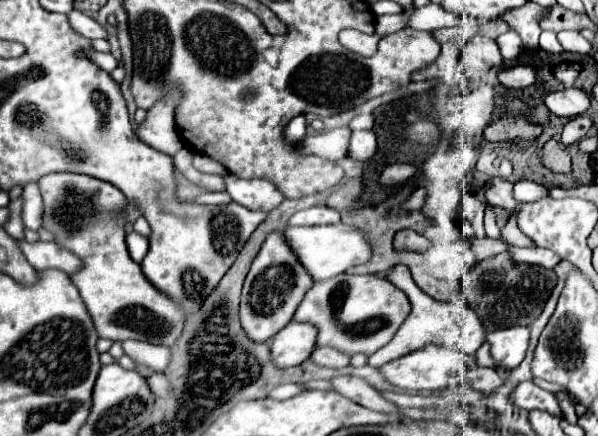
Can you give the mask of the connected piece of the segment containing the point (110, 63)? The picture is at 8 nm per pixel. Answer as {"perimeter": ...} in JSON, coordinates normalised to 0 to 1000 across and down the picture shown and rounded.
{"perimeter":[[[145,117],[145,131],[149,131],[159,149],[166,149],[166,158],[172,158],[172,163],[179,163],[179,167],[186,167],[186,163],[196,154],[196,140],[189,135],[189,126],[186,126],[186,122]]]}

